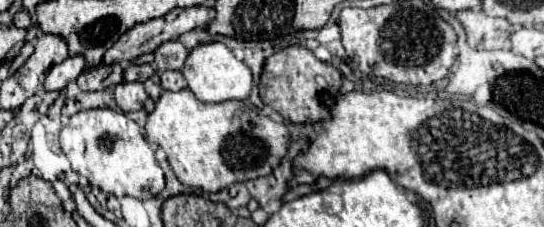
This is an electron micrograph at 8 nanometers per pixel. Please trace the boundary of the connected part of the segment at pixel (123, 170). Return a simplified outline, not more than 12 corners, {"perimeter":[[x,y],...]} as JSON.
{"perimeter":[[100,108],[60,132],[72,170],[102,192],[146,196],[166,178],[140,126]]}

